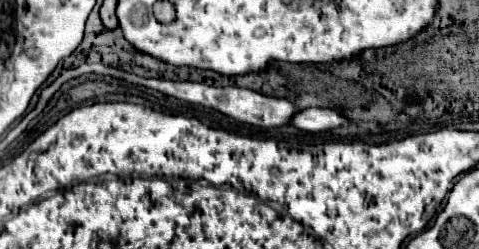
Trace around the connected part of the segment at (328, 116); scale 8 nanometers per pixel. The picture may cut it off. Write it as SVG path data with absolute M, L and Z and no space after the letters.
M303 109L291 121L291 125L295 125L297 129L311 131L311 133L335 129L345 123L349 123L349 119L345 115L339 115L333 109Z

